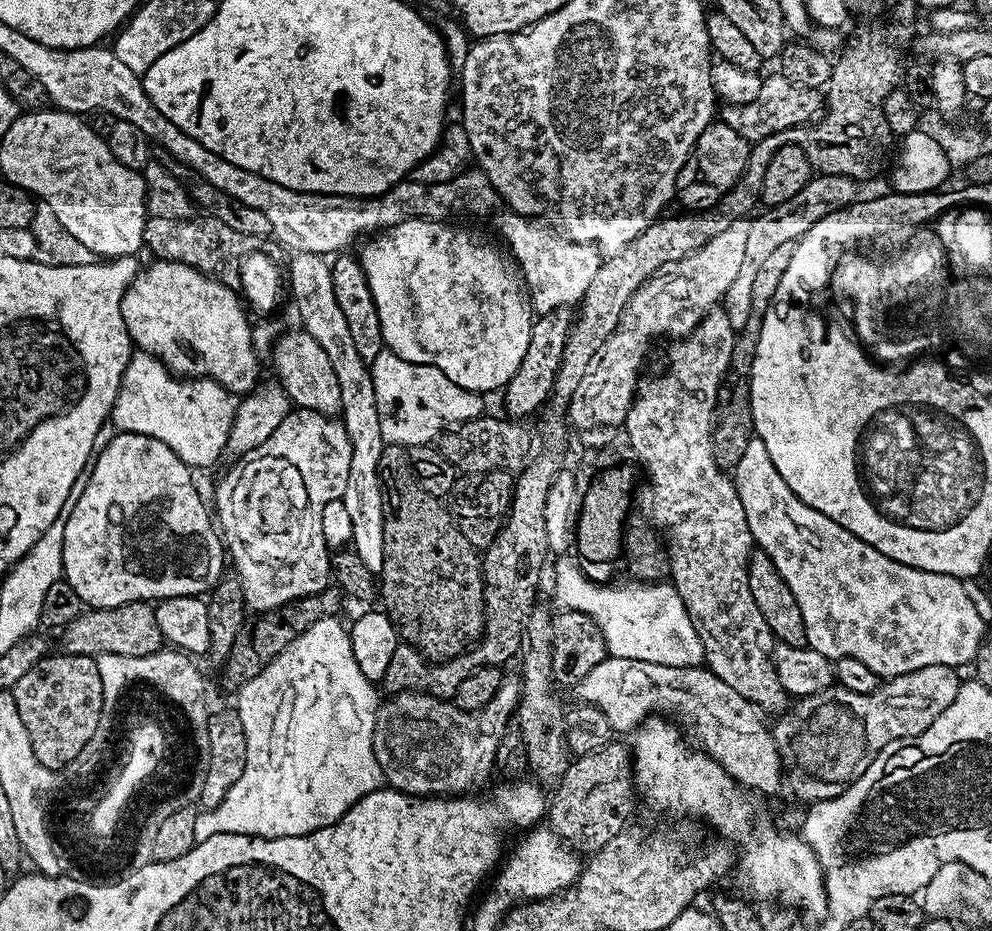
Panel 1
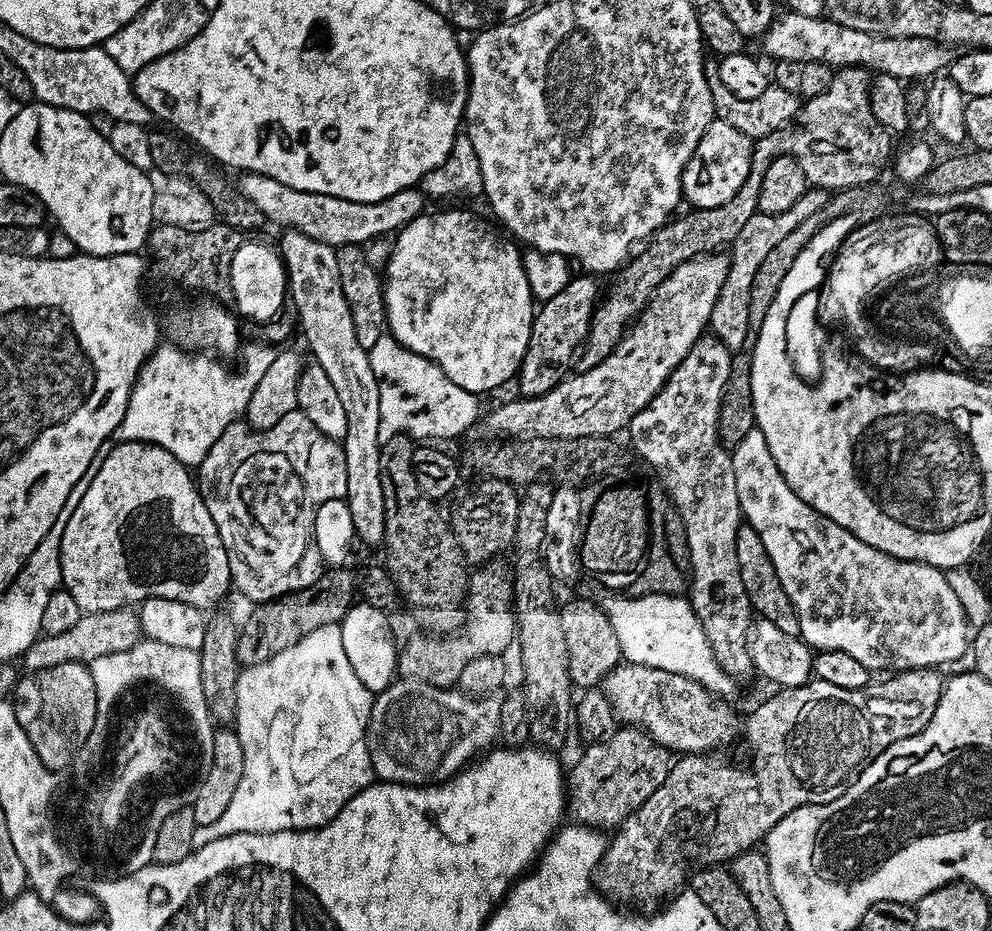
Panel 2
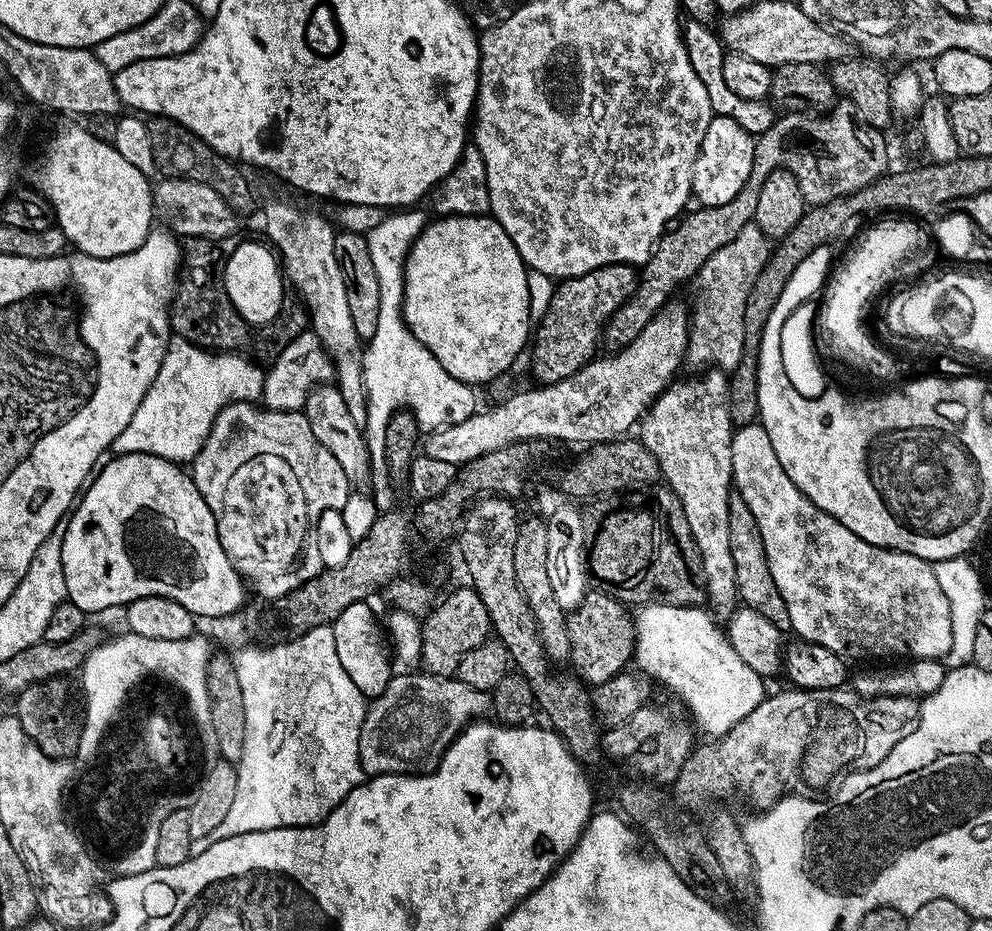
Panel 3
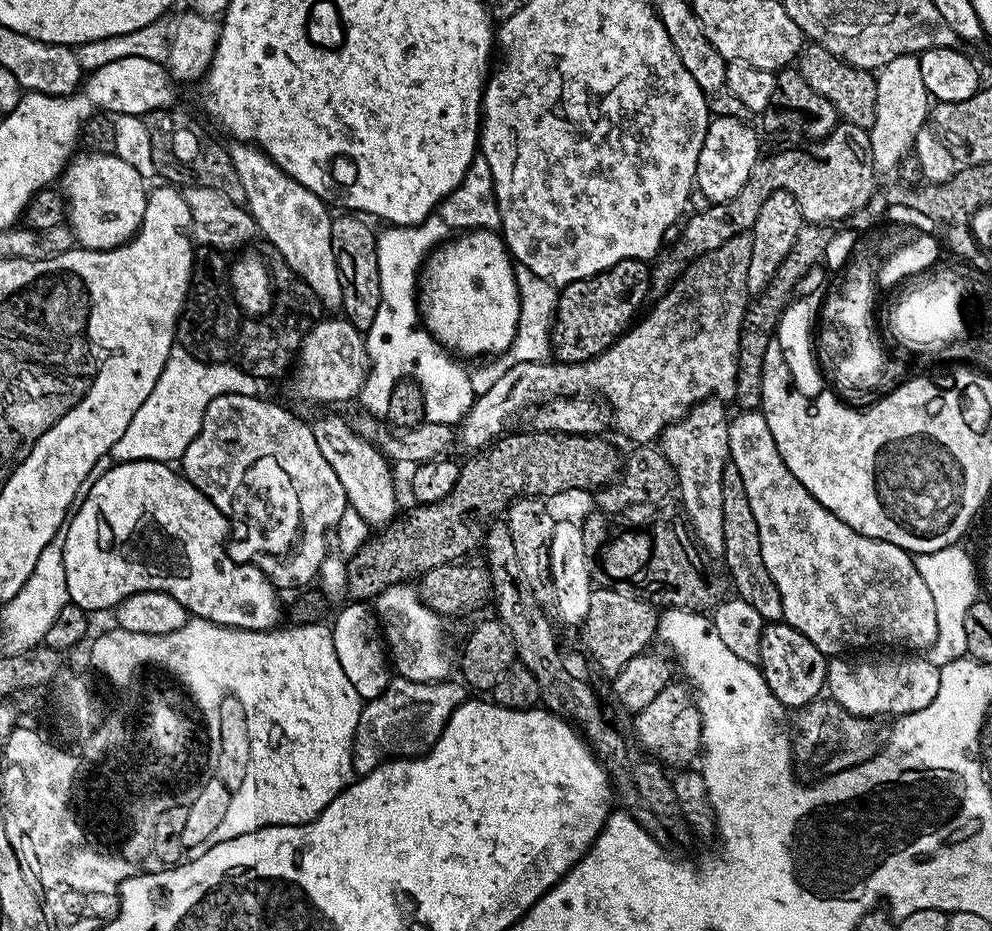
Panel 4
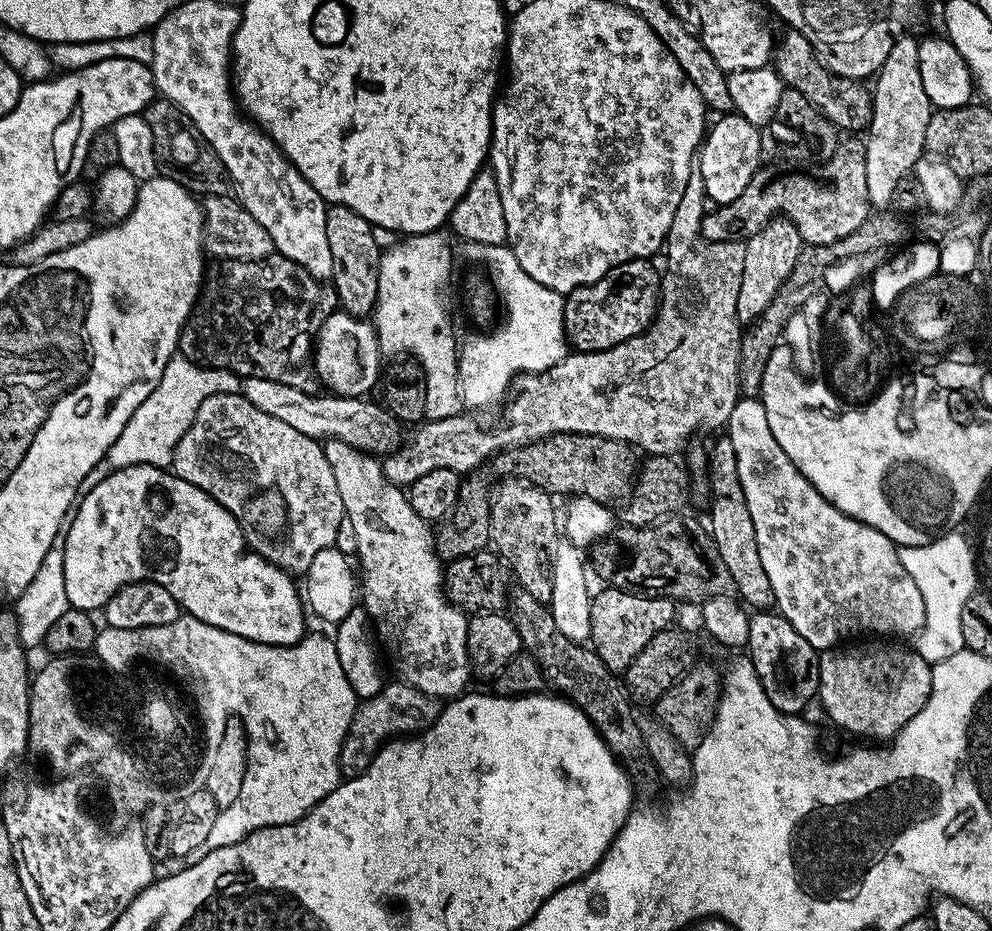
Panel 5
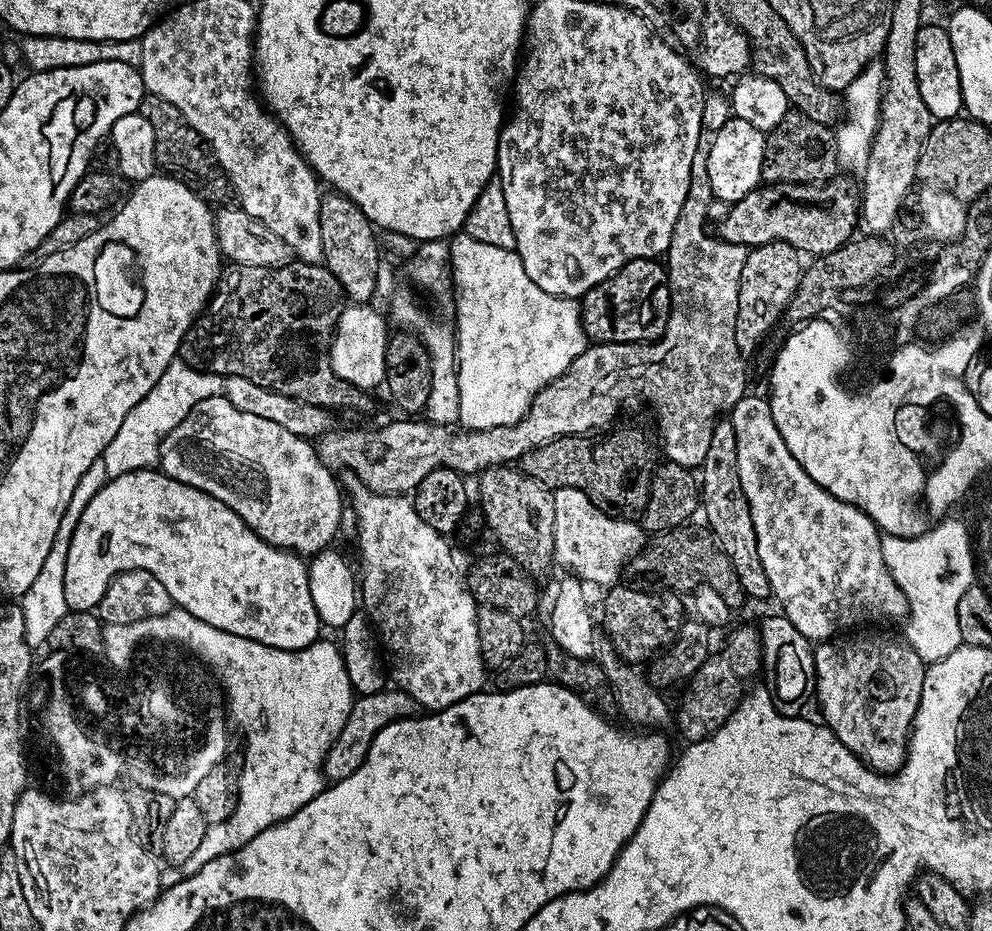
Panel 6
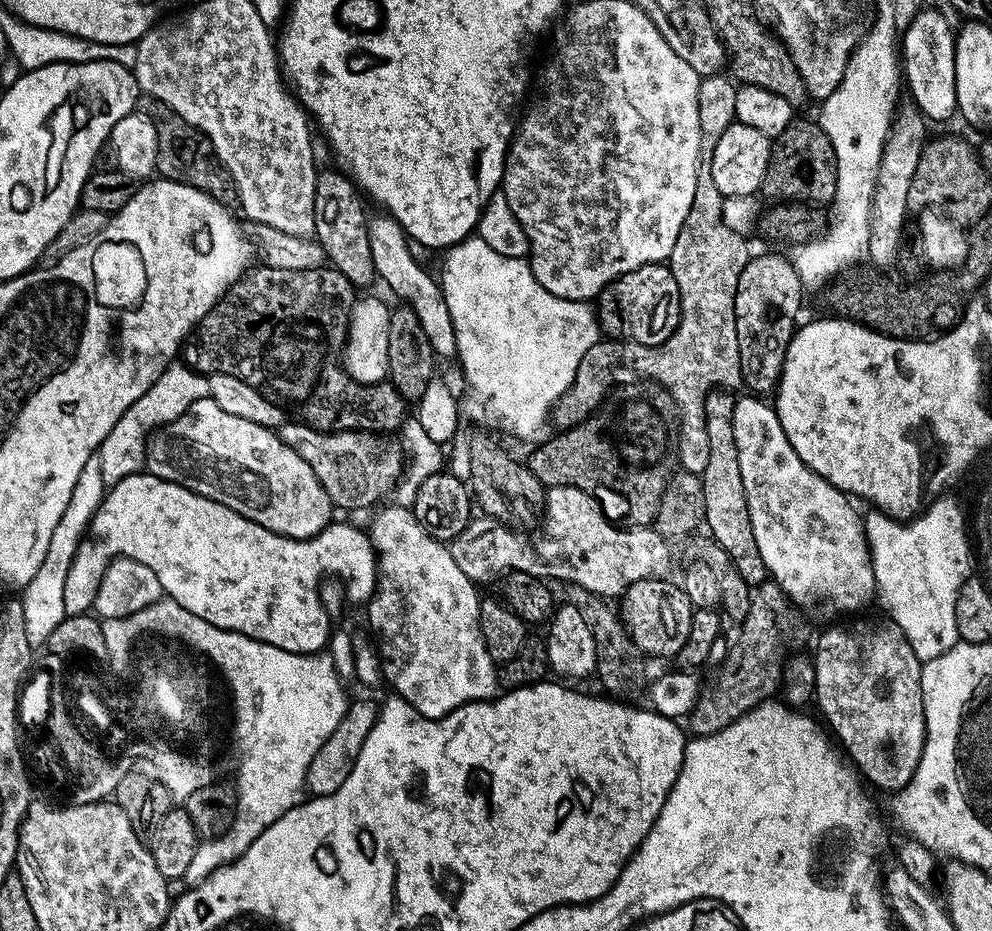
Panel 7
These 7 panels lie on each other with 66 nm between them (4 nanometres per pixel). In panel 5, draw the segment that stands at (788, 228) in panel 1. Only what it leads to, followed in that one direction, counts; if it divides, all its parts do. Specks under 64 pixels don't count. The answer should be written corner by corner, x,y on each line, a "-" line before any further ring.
689,186
686,194
682,194
682,202
678,202
678,210
674,210
674,222
670,222
666,241
668,269
663,269
660,277
660,306
656,310
656,319
645,332
605,352
572,350
557,364
550,366
550,370
520,373
508,385
504,413
489,424
480,424
476,414
421,423
409,440
407,437
395,452
383,457
388,481
407,486
422,478
422,474
439,468
472,474
479,469
476,468
479,464
487,465
496,453
506,448
533,444
559,432
620,440
648,456
675,457
680,454
676,452
685,451
684,443
688,436
703,428
723,429
736,401
741,398
738,362
742,325
738,318
738,290
742,286
742,266
746,266
746,243
739,240
718,242
700,235
696,192
695,187

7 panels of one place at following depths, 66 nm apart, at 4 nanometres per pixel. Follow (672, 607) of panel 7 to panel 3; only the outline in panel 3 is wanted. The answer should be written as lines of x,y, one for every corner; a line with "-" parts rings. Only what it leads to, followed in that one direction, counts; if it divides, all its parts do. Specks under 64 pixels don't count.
588,590
576,609
567,613
570,634
568,660
577,677
585,685
595,686
610,681
629,667
636,651
634,628
630,623
630,612
615,595

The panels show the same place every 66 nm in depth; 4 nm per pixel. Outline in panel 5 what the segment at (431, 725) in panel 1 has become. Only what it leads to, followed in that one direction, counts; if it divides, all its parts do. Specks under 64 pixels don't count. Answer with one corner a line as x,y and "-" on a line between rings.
403,682
385,683
378,694
369,700
360,700
354,718
346,730
346,738
340,751
341,773
354,777
370,766
373,756
390,740
417,735
433,724
440,715
441,705
437,697
422,694
414,686

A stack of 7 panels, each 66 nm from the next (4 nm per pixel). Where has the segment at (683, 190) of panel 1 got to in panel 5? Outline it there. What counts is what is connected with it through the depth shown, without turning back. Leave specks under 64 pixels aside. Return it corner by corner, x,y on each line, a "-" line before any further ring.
724,114
716,125
707,129
698,149
698,180
704,183
704,192
719,206
734,202
742,190
758,175
760,154
760,128
735,114

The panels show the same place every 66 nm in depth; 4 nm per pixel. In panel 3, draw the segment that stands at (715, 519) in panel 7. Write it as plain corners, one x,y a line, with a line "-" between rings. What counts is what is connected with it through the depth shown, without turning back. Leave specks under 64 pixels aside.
734,494
730,502
730,554
734,558
734,578
739,603
745,608
762,614
774,627
781,630
791,629
790,610
786,610
786,598
778,590
778,582
774,582
774,574
770,574
770,563
766,558
766,546
762,542
762,533
758,530
758,520
746,502

